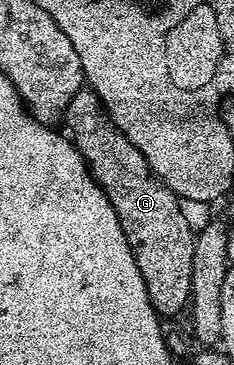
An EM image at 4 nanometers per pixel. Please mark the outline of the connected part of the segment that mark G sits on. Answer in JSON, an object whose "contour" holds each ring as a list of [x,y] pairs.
{"contour":[[[91,87],[80,88],[78,94],[70,98],[67,124],[72,143],[88,164],[93,180],[98,182],[106,198],[110,198],[110,206],[114,206],[114,214],[118,214],[118,222],[122,222],[122,234],[126,234],[126,242],[130,242],[138,270],[142,270],[142,282],[146,282],[146,294],[150,294],[157,316],[179,317],[179,312],[183,308],[185,311],[192,299],[191,263],[197,238],[187,214],[180,209],[180,197],[153,172],[138,146],[122,134]]]}

